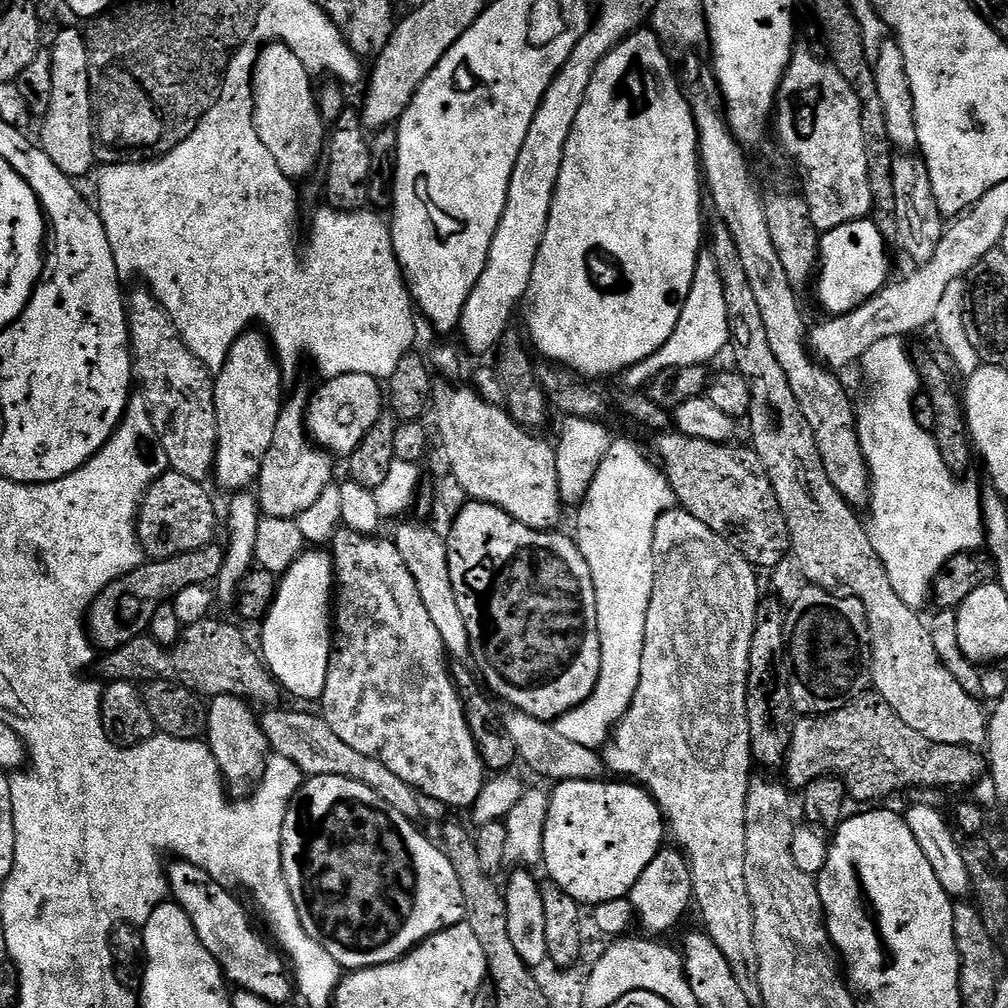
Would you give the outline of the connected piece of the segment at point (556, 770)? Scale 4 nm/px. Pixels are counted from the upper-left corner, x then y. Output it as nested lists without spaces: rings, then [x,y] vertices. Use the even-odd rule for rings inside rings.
[[[515,710],[505,711],[502,719],[510,742],[514,742],[519,763],[521,765],[524,763],[534,775],[541,776],[544,780],[552,780],[551,782],[605,779],[606,769],[597,749],[578,746],[578,742],[569,742],[562,738],[555,723],[539,720],[525,712]]]

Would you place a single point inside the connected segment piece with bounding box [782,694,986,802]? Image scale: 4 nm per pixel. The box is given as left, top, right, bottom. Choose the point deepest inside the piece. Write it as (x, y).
(864, 744)

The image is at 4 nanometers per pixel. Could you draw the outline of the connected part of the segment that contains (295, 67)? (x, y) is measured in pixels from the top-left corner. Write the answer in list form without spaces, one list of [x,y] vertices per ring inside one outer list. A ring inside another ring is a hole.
[[[268,42],[259,49],[256,58],[256,69],[252,75],[252,97],[254,98],[254,110],[252,111],[252,117],[254,118],[254,126],[258,130],[258,138],[262,138],[262,146],[266,146],[266,150],[270,150],[271,156],[274,158],[274,162],[278,162],[278,170],[282,170],[282,174],[286,174],[288,179],[293,182],[300,182],[303,176],[308,176],[316,168],[316,163],[321,163],[322,157],[326,152],[326,121],[324,115],[320,112],[320,105],[318,103],[317,89],[312,89],[312,78],[308,74],[310,72],[309,65],[306,63],[305,57],[294,54],[294,50],[290,50],[286,44],[279,42]]]

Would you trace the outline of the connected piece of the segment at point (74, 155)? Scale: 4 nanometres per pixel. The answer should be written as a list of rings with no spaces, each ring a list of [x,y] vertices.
[[[64,26],[52,40],[50,51],[52,54],[52,73],[54,82],[50,86],[50,110],[42,117],[44,124],[40,128],[40,140],[38,147],[44,151],[46,158],[62,170],[69,178],[84,176],[92,167],[95,169],[98,164],[98,141],[96,138],[96,117],[92,110],[92,91],[90,90],[90,54],[88,53],[88,41],[79,27]]]

